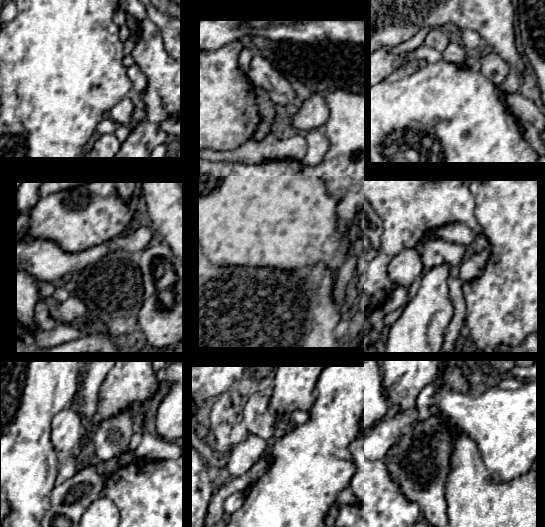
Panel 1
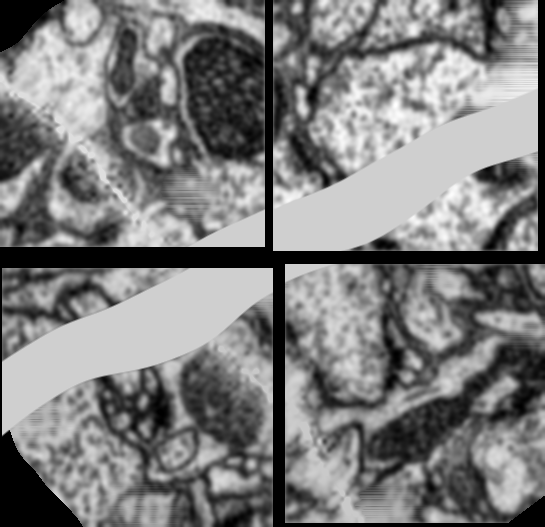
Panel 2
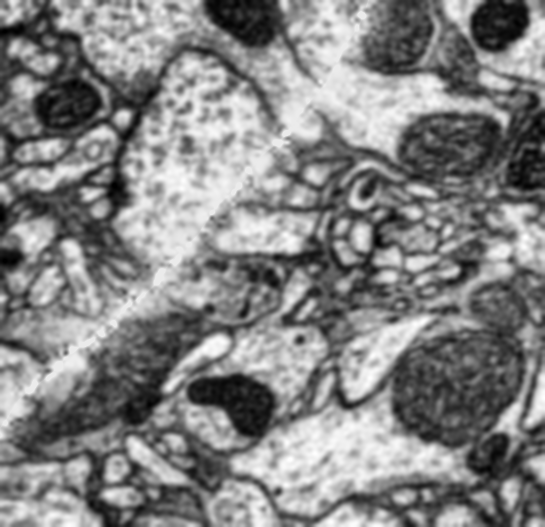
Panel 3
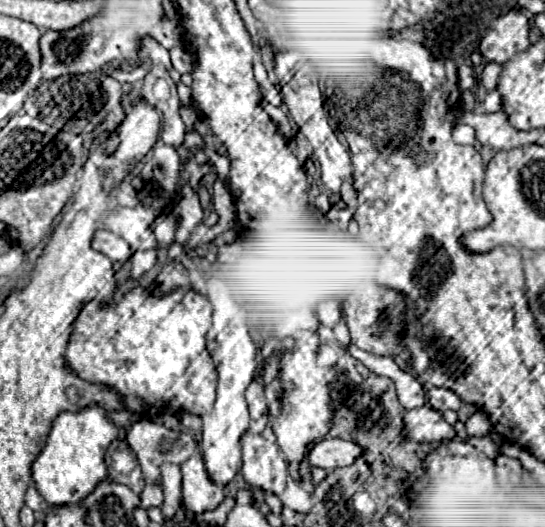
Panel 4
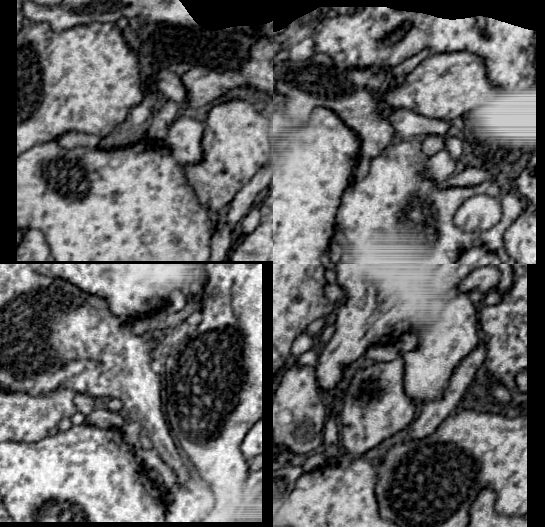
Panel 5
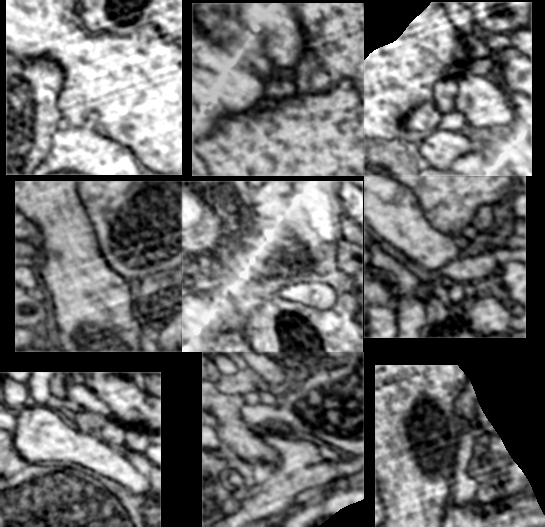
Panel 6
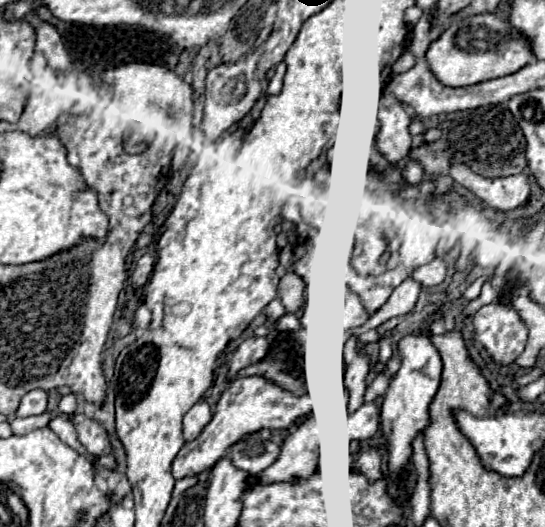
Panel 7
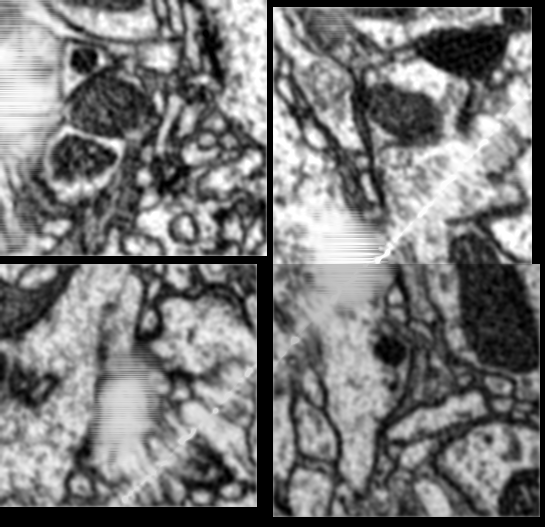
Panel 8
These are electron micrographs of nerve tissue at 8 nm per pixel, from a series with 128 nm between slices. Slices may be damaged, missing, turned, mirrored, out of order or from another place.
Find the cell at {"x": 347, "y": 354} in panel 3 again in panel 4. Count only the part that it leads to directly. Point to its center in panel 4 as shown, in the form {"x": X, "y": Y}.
{"x": 299, "y": 77}

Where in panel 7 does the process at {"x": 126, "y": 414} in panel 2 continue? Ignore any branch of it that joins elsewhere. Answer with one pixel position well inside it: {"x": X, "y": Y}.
{"x": 431, "y": 274}

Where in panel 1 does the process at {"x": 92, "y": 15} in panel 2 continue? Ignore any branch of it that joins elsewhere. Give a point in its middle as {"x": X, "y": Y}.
{"x": 98, "y": 526}

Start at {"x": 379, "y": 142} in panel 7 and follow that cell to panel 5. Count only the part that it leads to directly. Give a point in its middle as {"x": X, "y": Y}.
{"x": 316, "y": 83}

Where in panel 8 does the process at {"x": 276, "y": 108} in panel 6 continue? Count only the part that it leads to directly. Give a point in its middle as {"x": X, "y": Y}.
{"x": 196, "y": 335}

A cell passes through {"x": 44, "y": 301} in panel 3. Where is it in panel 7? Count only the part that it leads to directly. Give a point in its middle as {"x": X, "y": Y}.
{"x": 253, "y": 403}

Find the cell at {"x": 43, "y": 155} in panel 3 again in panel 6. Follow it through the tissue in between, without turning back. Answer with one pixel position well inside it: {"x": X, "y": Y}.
{"x": 198, "y": 49}

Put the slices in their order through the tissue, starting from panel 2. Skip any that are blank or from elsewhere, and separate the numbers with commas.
2, 5, 1, 7, 8, 4, 6, 3

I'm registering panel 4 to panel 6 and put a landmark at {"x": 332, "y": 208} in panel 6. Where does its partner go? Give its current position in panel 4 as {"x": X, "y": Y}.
{"x": 276, "y": 399}

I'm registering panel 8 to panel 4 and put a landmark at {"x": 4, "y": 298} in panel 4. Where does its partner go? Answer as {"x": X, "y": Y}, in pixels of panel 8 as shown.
{"x": 34, "y": 290}

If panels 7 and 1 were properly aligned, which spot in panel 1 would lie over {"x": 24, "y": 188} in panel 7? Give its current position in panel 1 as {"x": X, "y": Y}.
{"x": 243, "y": 181}

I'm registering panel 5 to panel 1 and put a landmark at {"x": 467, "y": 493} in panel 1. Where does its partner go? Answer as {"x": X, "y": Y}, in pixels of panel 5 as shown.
{"x": 476, "y": 519}

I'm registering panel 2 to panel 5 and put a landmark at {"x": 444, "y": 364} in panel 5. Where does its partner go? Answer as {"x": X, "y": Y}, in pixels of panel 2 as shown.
{"x": 57, "y": 239}

